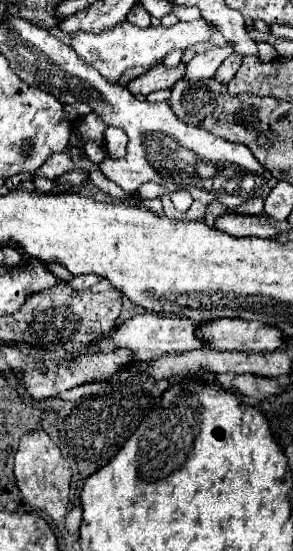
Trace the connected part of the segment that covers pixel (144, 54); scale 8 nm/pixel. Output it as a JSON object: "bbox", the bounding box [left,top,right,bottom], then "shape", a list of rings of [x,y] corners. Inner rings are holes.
{"bbox":[70,18,218,84],"shape":[[[198,18],[198,20],[192,20],[192,22],[178,22],[176,26],[170,26],[170,28],[164,28],[164,26],[138,28],[136,24],[120,22],[118,26],[114,26],[112,30],[106,30],[102,34],[76,34],[76,36],[72,36],[70,46],[78,52],[78,56],[86,64],[94,66],[108,82],[118,84],[118,80],[122,78],[122,74],[126,70],[136,68],[136,66],[142,66],[142,68],[150,70],[156,64],[160,64],[172,50],[196,48],[198,44],[210,42],[210,38],[216,32],[218,32],[216,24],[212,24],[204,18]]]}

